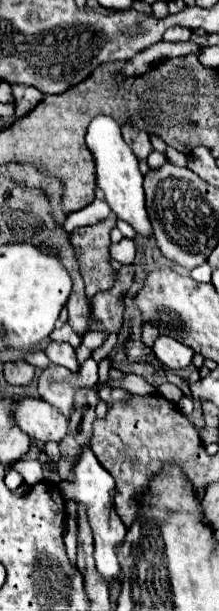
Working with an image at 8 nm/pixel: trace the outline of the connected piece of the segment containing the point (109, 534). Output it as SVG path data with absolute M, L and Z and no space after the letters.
M89 447L83 449L83 453L79 455L79 461L75 463L75 481L63 481L59 485L63 497L67 499L77 499L79 503L83 503L87 507L89 513L89 525L93 529L93 539L95 539L95 561L99 567L99 573L109 581L113 577L119 575L119 563L117 563L117 555L115 555L115 545L123 541L127 529L123 525L123 521L117 517L115 513L115 505L113 505L113 495L115 495L115 481L113 477L101 467L101 463L97 461L97 457L93 455L93 451Z

